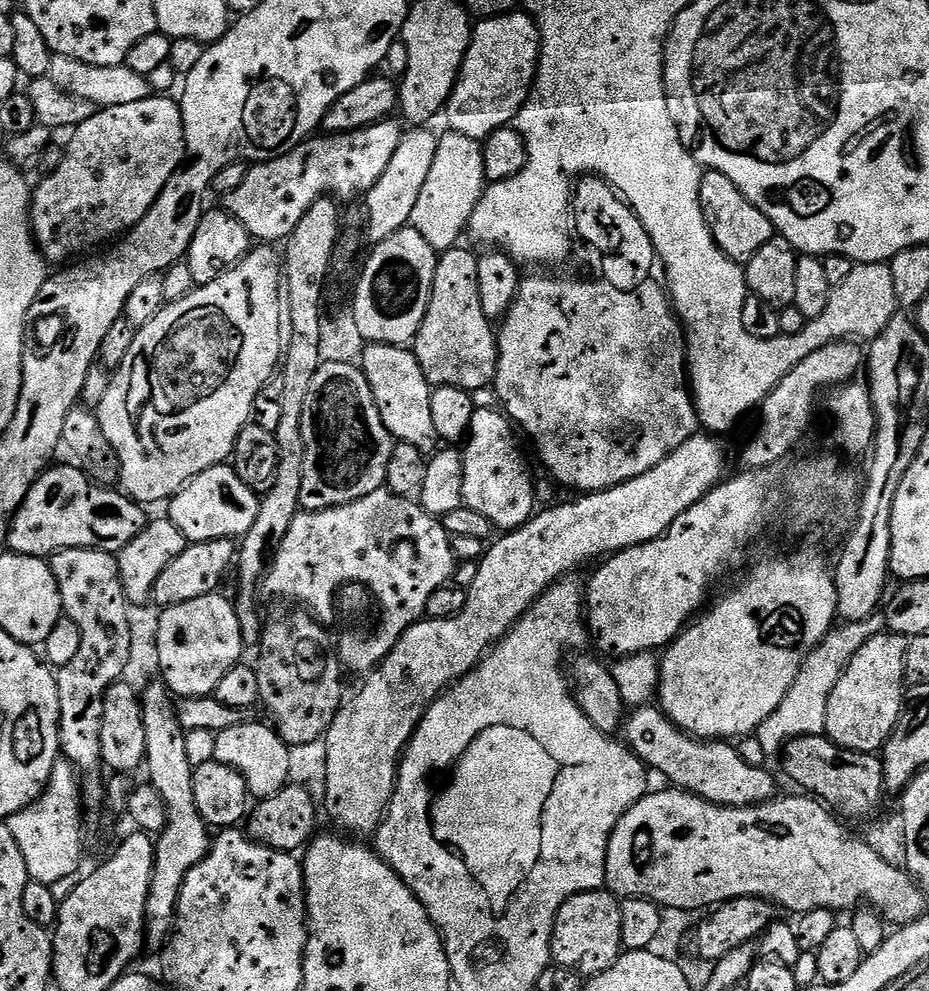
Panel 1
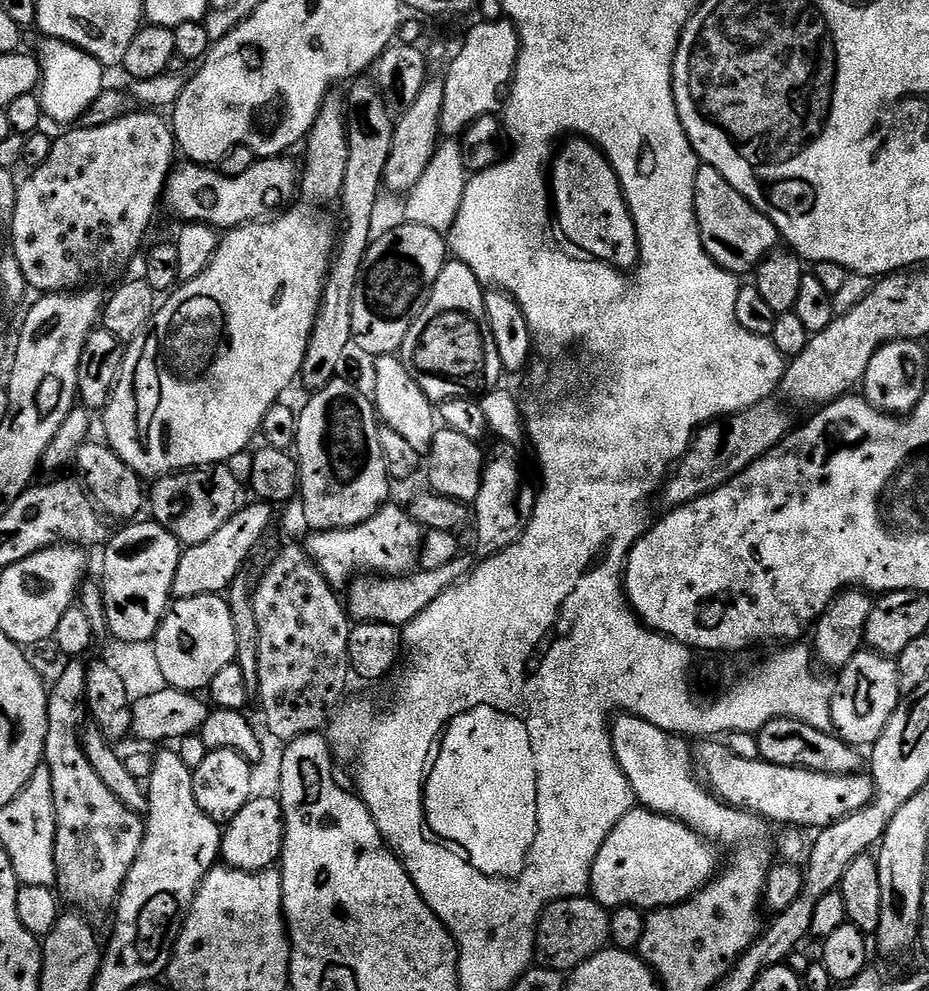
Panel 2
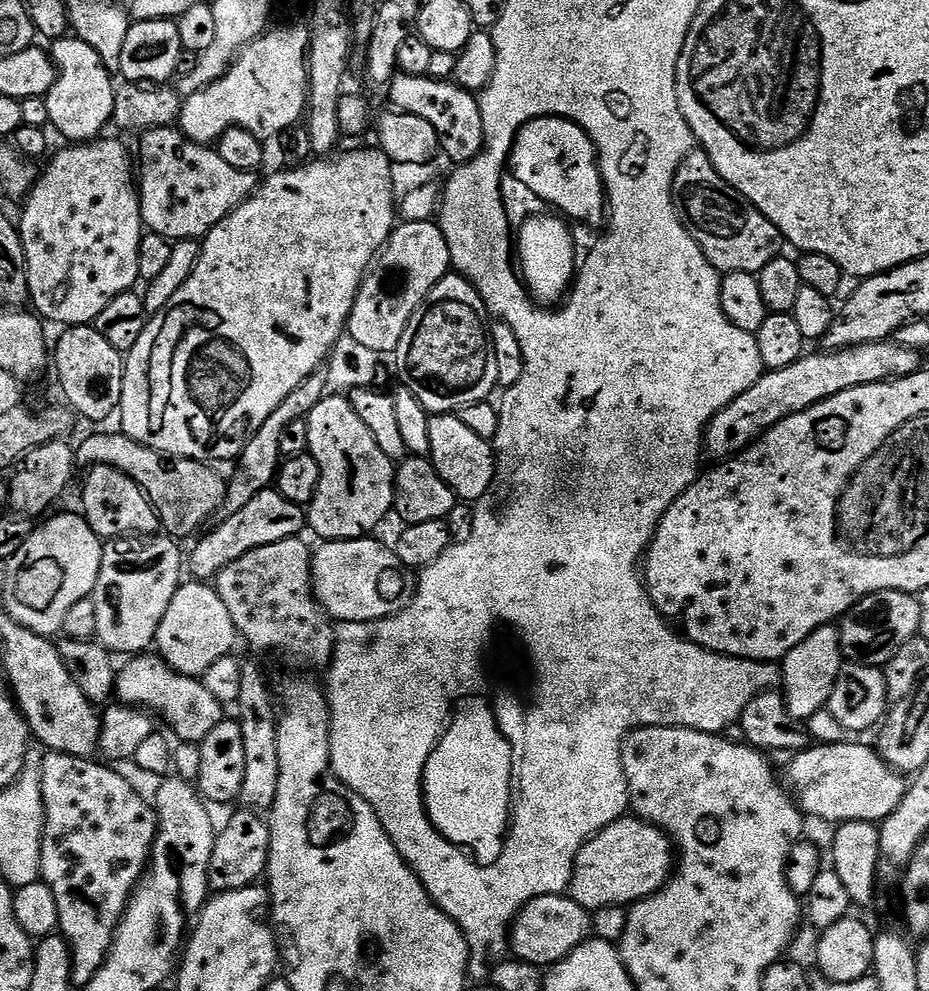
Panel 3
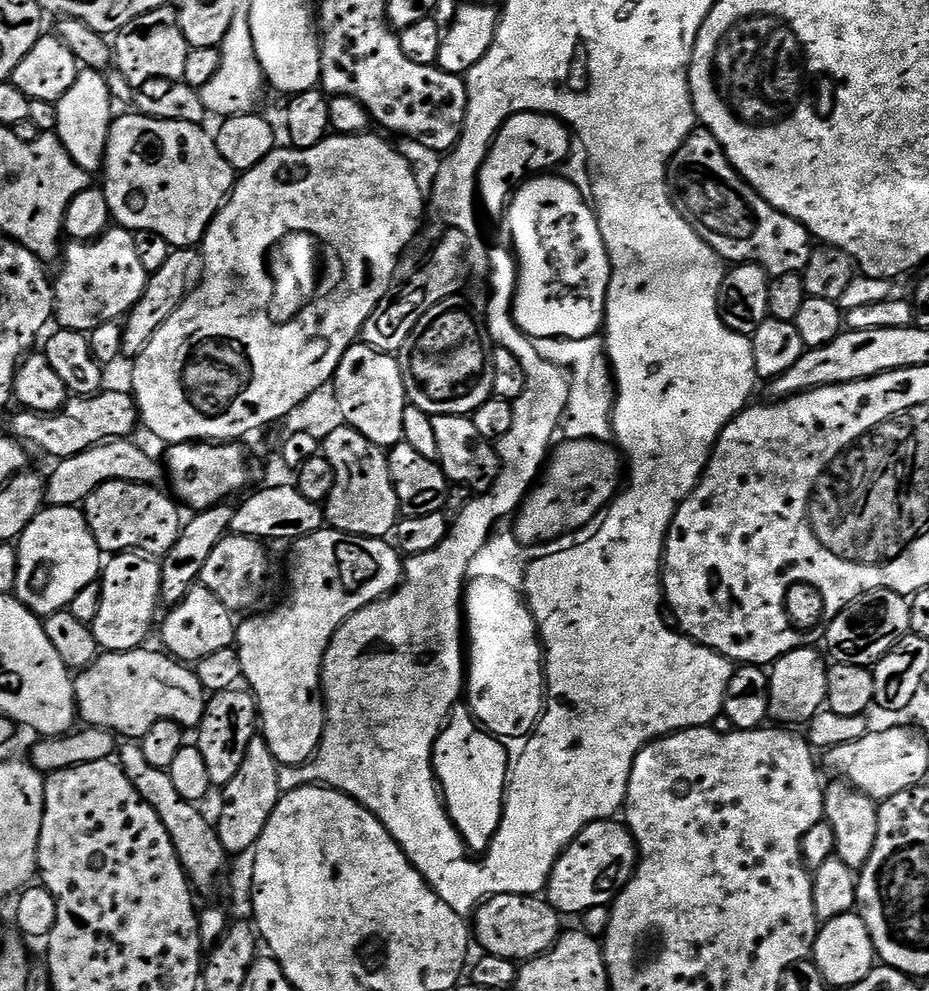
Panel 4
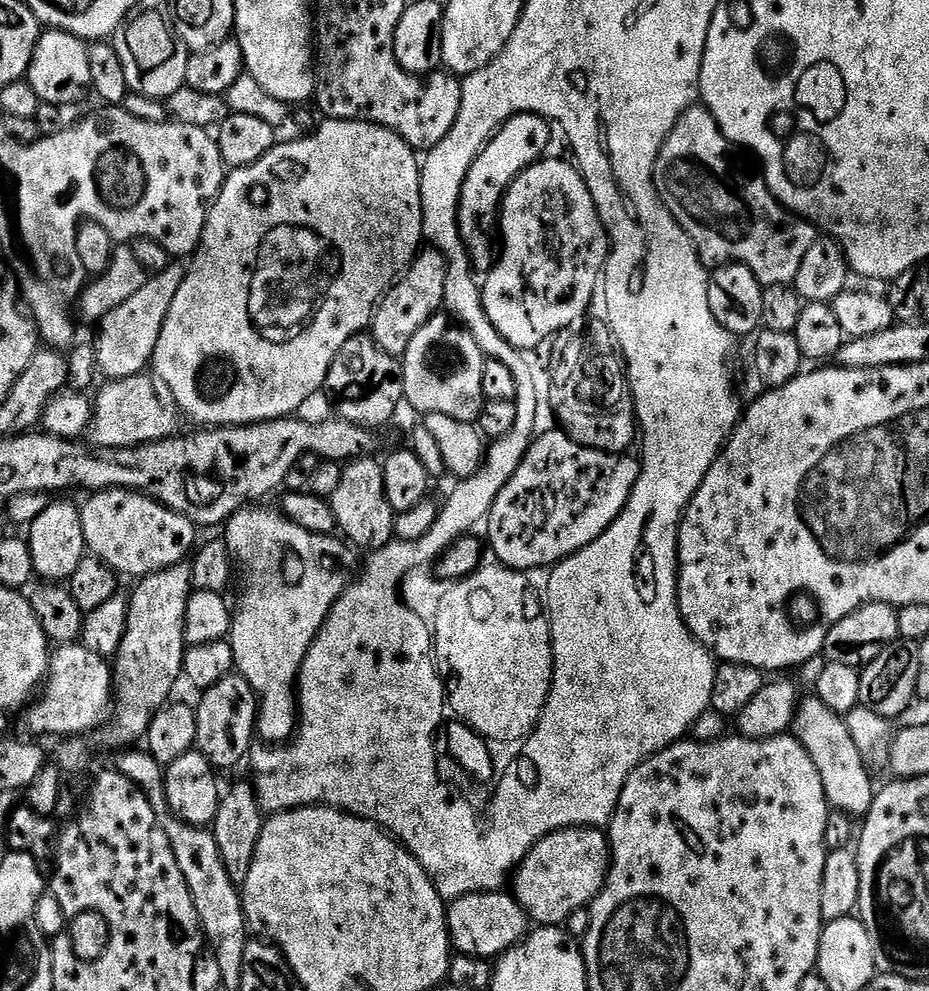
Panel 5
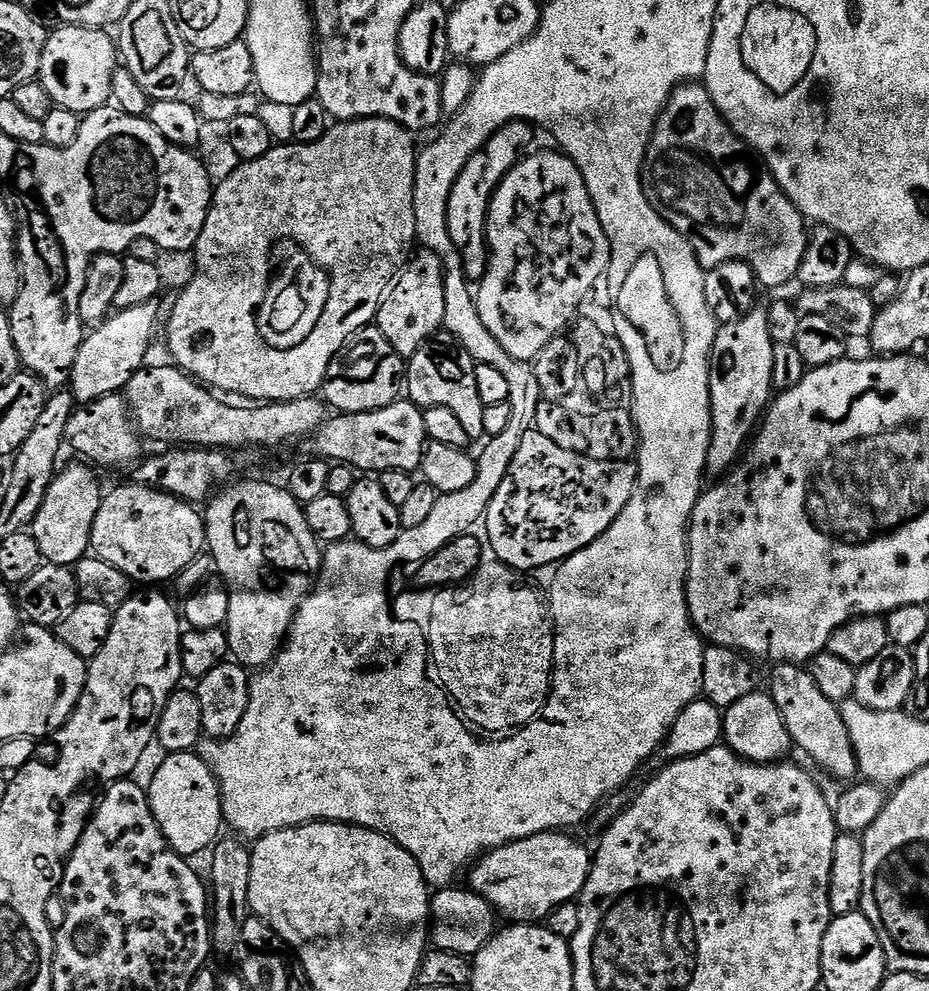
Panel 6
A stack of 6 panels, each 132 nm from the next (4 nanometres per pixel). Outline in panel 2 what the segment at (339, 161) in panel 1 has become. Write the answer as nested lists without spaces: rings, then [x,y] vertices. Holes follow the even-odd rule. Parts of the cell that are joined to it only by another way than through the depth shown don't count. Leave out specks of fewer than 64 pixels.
[[[284,156],[257,159],[250,170],[237,176],[224,176],[215,167],[203,164],[184,162],[181,165],[181,168],[180,165],[173,167],[169,175],[163,203],[168,203],[169,210],[181,216],[181,221],[208,224],[217,230],[263,221],[291,205],[292,195],[295,197],[298,192],[298,168]]]

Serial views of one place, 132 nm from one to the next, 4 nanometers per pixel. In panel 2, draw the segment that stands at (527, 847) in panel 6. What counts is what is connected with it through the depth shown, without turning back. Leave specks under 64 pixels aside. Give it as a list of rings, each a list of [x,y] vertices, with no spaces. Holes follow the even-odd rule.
[[[633,807],[632,811],[619,820],[610,830],[606,842],[598,850],[598,858],[592,863],[591,899],[606,909],[621,908],[629,904],[641,910],[673,908],[683,900],[689,900],[695,892],[708,885],[708,881],[717,875],[716,852],[705,837],[697,834],[682,822],[646,808]]]

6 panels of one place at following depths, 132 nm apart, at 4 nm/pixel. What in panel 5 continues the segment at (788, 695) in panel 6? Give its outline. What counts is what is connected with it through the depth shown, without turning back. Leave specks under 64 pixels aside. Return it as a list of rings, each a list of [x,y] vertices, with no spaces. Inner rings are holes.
[[[808,694],[805,700],[803,697],[797,703],[790,732],[806,750],[806,754],[810,754],[818,775],[822,777],[829,809],[844,812],[853,818],[867,816],[874,795],[872,776],[864,765],[865,753],[858,750],[858,745],[850,735],[847,719],[830,710],[830,706],[826,706],[826,702],[822,702],[815,694]]]

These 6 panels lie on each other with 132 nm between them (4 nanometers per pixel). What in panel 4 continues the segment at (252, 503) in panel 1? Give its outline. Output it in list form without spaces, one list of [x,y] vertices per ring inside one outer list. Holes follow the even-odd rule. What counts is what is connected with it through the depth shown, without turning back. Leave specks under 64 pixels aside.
[[[135,439],[110,440],[94,446],[90,450],[82,450],[82,454],[74,454],[70,458],[59,461],[52,472],[52,477],[47,477],[44,486],[44,499],[47,507],[57,508],[66,506],[74,508],[83,505],[84,500],[98,486],[106,482],[130,482],[131,484],[159,485],[162,480],[162,464],[155,460],[144,448],[135,444]]]

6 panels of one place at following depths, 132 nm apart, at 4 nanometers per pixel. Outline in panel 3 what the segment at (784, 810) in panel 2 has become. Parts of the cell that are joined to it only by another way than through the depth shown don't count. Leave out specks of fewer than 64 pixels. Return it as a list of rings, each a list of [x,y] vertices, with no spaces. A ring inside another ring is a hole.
[[[816,742],[789,760],[792,761],[788,764],[786,784],[801,813],[808,818],[817,816],[820,820],[829,820],[832,826],[851,820],[867,824],[882,822],[898,810],[906,791],[905,777],[889,765],[872,744]]]

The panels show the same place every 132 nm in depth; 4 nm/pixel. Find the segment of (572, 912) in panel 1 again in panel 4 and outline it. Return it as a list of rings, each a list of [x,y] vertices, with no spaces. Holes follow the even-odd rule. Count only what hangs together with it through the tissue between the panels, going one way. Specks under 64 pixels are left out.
[[[498,894],[494,898],[485,900],[474,913],[474,940],[480,943],[481,953],[494,958],[510,958],[517,962],[533,960],[535,956],[541,956],[555,946],[556,940],[562,931],[561,913],[557,912],[543,895],[523,896],[522,894]]]

